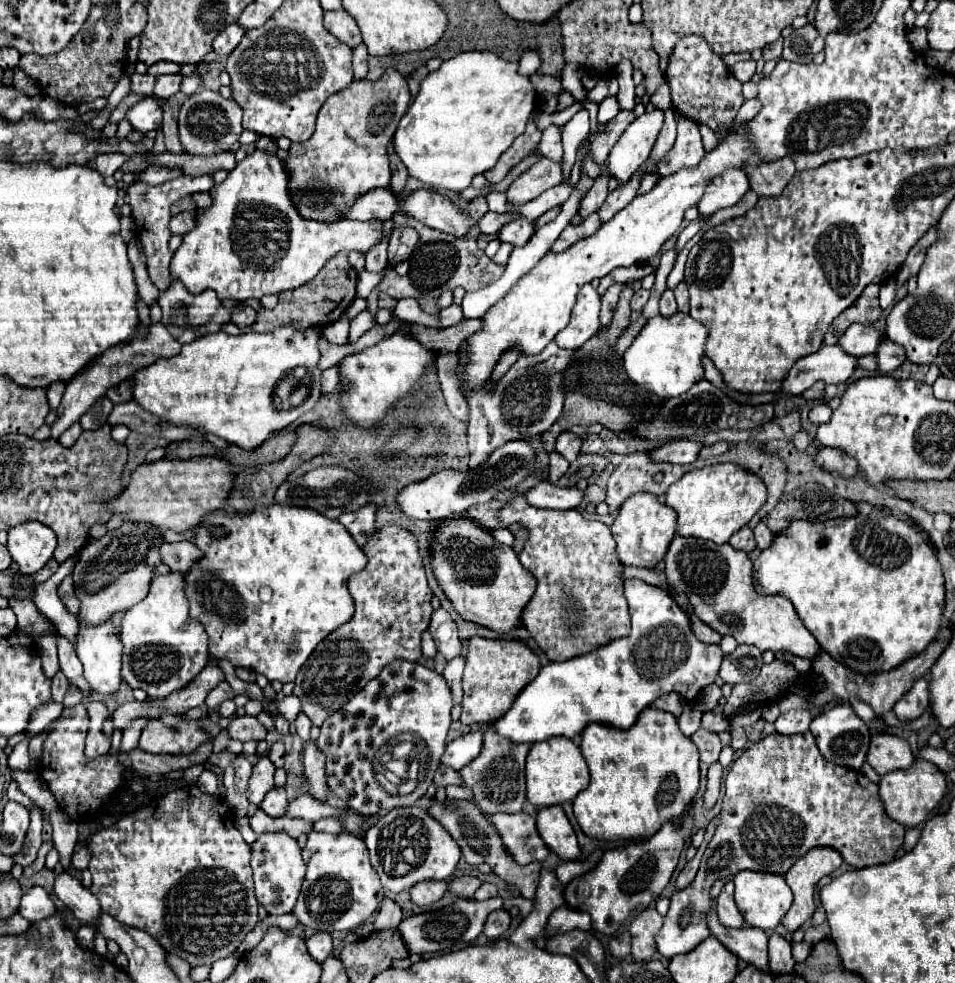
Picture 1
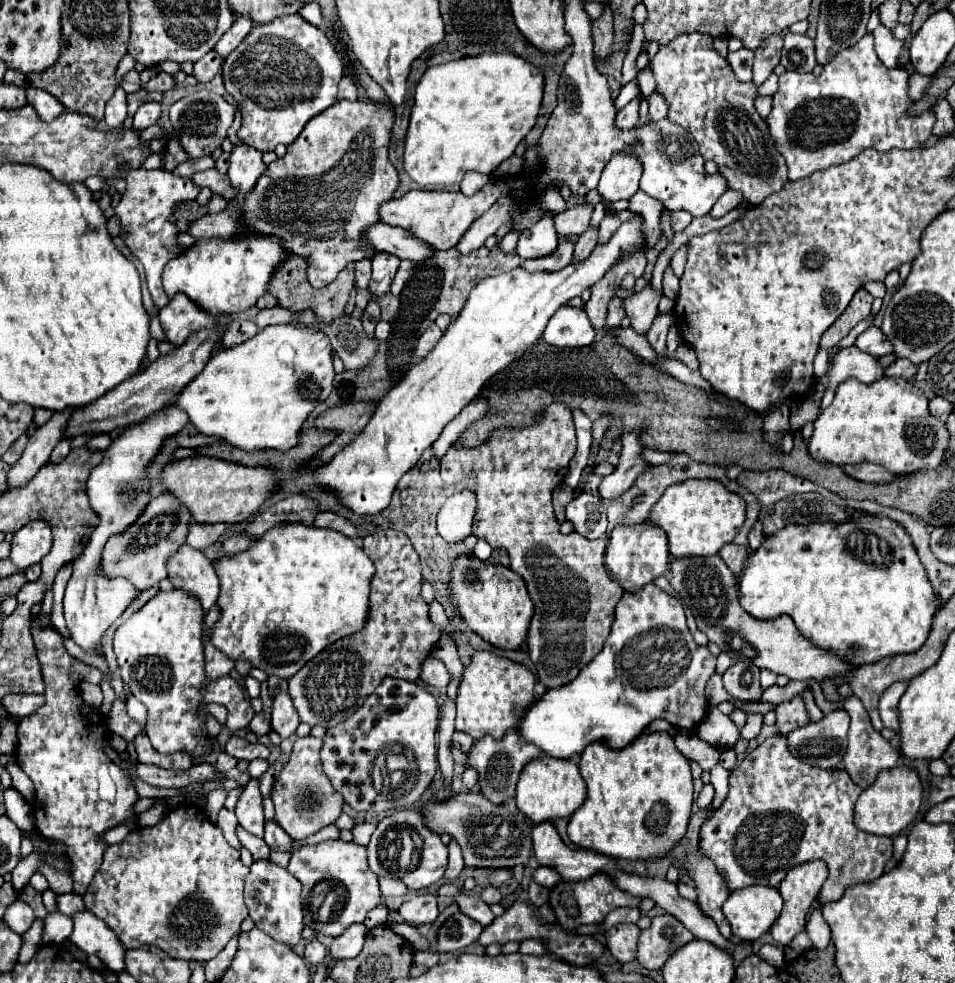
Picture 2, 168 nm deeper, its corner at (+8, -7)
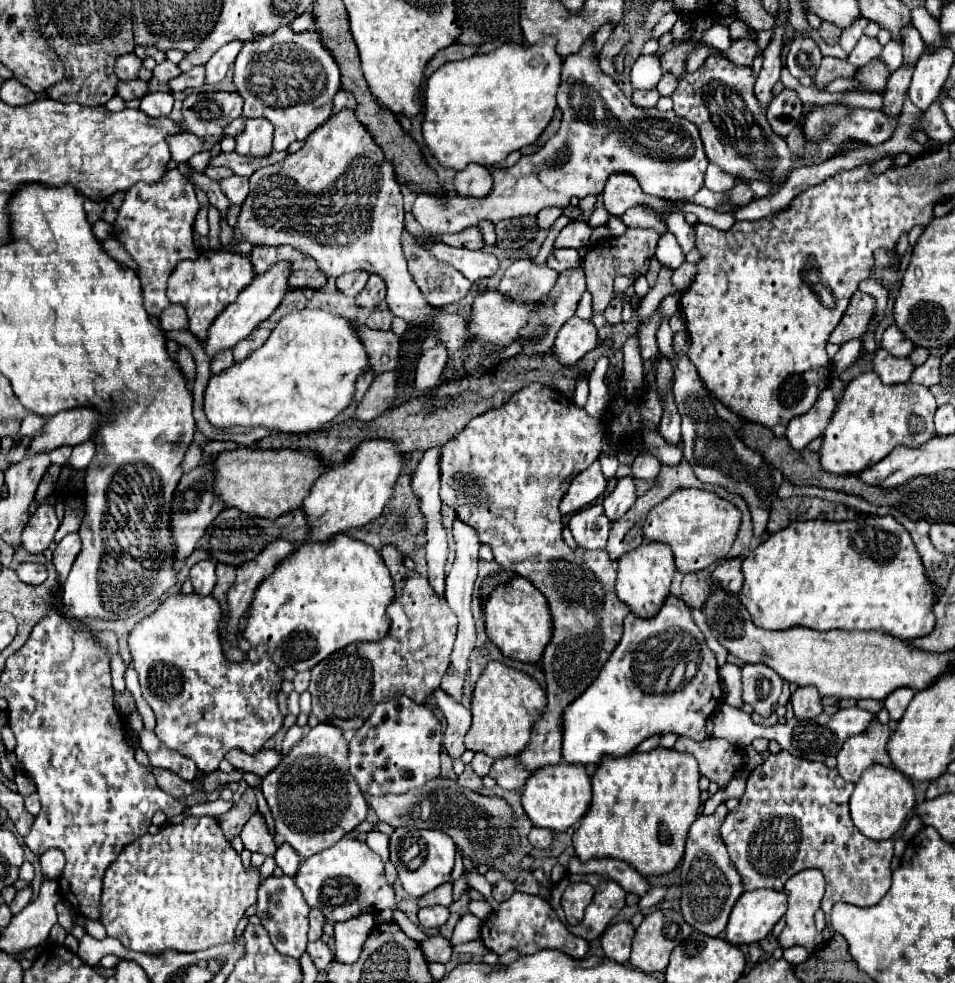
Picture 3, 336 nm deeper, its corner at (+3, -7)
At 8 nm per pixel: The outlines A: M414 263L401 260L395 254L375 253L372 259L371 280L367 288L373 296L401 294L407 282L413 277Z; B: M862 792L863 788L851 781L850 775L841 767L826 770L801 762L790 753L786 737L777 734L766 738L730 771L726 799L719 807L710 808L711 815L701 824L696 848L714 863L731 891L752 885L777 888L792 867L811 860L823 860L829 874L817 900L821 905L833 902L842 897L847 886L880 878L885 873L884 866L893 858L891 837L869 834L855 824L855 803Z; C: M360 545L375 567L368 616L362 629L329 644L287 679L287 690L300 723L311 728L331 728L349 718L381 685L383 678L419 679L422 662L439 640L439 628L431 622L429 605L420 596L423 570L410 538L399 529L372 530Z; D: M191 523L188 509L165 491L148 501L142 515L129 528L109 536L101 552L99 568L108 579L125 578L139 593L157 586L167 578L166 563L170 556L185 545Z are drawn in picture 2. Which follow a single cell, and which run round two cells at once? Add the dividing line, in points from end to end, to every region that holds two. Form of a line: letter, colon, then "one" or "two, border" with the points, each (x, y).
A: two, border (401, 260), (390, 283), (391, 291)
B: one
C: one
D: one

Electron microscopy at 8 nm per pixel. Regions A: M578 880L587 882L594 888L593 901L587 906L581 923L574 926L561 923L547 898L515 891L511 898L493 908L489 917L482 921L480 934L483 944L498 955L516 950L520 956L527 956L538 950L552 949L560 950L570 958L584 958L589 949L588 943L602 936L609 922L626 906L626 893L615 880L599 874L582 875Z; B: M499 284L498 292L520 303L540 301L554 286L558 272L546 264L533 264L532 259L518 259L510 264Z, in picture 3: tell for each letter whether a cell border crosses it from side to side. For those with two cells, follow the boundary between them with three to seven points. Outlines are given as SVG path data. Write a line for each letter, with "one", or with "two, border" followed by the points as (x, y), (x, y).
A: two, border (567, 925), (567, 928), (572, 933), (582, 937), (587, 943)
B: one

